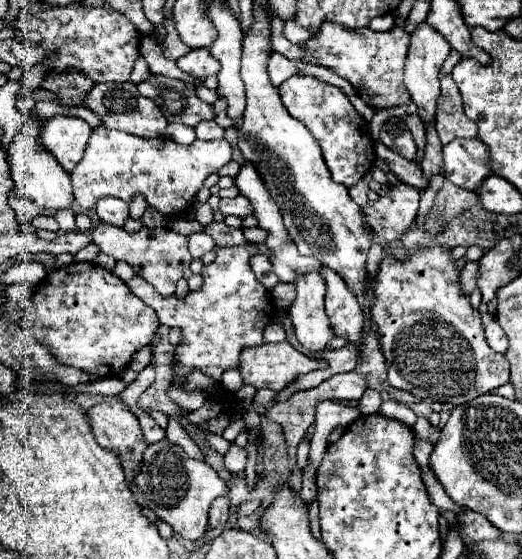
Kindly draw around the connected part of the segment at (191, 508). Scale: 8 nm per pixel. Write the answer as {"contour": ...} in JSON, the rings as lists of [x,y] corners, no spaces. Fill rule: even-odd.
{"contour":[[[169,440],[147,446],[141,472],[135,476],[135,486],[145,494],[149,508],[185,540],[199,540],[207,532],[207,510],[211,502],[229,492],[227,484],[211,466],[189,458],[183,448]]]}

